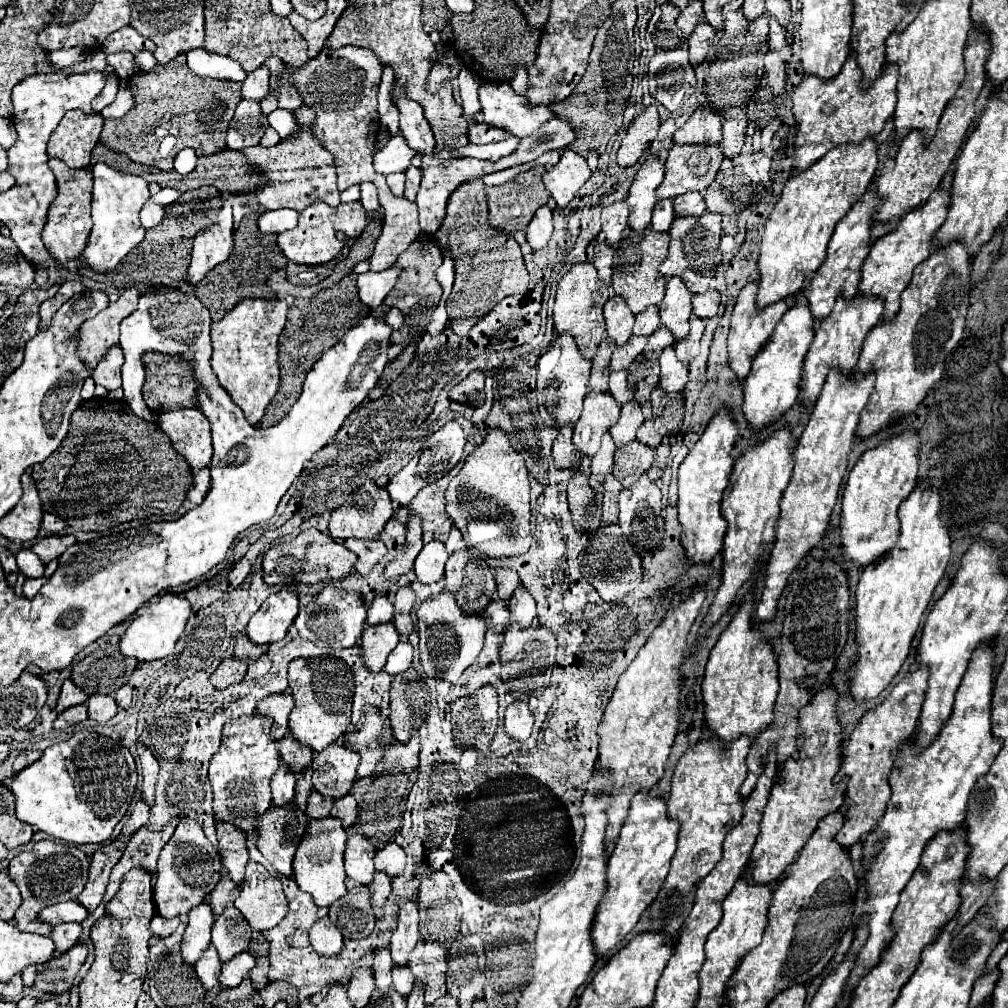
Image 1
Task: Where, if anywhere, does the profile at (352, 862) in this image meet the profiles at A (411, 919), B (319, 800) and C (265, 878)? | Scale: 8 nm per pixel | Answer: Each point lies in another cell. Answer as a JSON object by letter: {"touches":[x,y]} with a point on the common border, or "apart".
{"A":"apart","B":"apart","C":"apart"}

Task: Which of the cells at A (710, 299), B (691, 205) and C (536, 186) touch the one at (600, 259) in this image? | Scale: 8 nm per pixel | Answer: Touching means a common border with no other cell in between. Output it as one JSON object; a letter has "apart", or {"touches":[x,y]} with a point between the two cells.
{"A":"apart","B":"apart","C":"apart"}

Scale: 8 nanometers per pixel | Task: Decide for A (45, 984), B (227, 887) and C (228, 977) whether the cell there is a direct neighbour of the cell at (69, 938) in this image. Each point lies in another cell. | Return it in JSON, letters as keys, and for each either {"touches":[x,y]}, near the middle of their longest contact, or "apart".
{"A":{"touches":[68,949]},"B":"apart","C":"apart"}

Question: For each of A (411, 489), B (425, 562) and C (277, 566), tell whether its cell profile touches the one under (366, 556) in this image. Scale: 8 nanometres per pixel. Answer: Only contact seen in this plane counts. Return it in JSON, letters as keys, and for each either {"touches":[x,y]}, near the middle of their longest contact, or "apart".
{"A":"apart","B":"apart","C":{"touches":[353,553]}}

